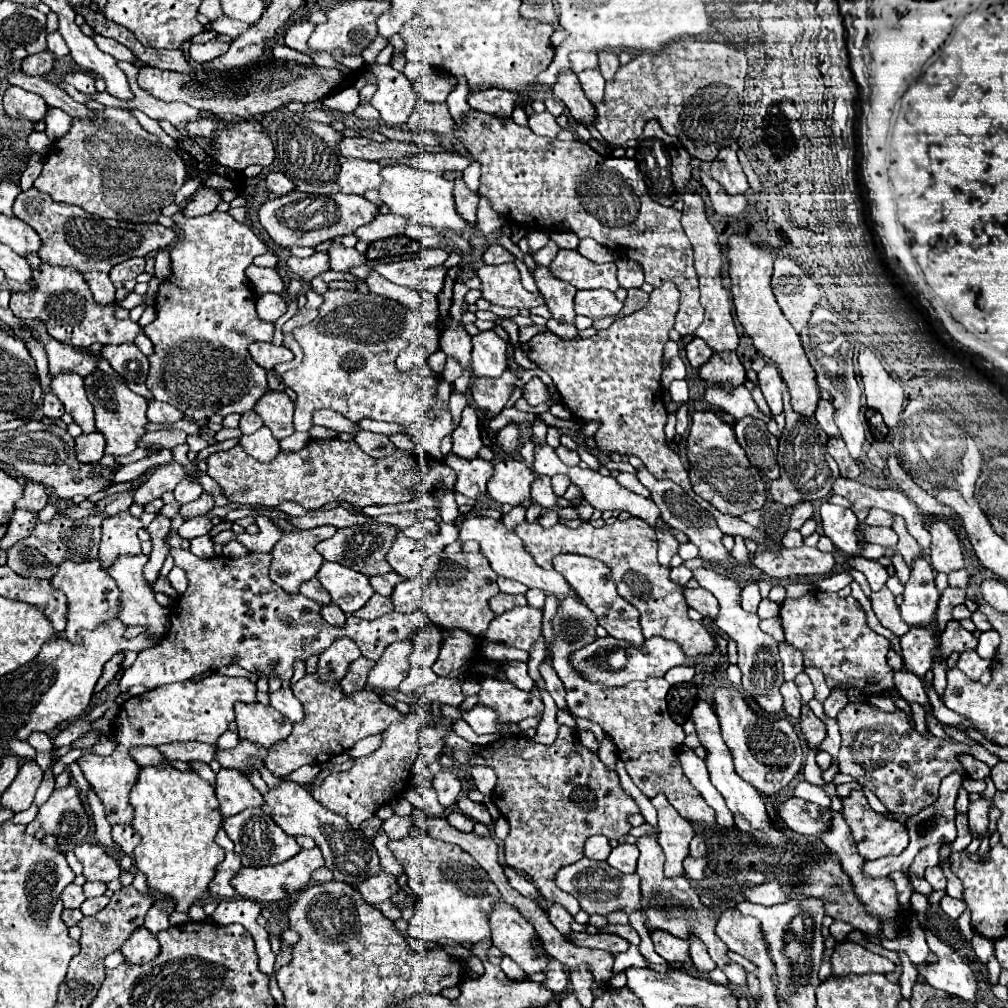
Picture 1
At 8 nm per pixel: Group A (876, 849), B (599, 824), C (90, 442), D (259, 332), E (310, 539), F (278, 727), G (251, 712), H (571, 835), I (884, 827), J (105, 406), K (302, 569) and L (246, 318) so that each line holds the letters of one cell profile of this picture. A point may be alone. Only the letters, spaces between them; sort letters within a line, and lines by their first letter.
A I
B H
C
D L
E K
F G
J

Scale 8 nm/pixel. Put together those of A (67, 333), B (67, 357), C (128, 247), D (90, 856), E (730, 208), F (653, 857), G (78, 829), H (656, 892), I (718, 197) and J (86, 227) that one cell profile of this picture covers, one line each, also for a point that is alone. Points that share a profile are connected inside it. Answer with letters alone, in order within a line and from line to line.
A
B
C J
D
E I
F H
G

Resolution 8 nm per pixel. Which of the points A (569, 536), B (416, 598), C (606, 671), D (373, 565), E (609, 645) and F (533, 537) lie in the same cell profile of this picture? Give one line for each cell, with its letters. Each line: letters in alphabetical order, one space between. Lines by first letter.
A F
B
C E
D

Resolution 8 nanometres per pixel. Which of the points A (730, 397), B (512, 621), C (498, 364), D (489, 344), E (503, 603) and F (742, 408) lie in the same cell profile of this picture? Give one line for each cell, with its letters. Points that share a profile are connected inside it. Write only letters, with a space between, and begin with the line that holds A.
A F
B
C D
E

